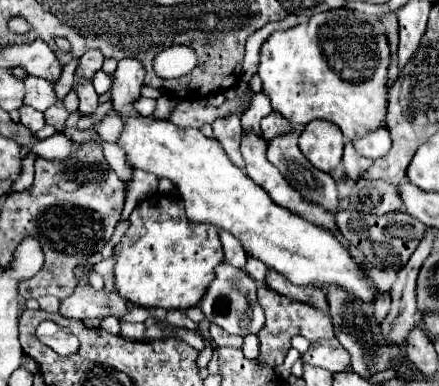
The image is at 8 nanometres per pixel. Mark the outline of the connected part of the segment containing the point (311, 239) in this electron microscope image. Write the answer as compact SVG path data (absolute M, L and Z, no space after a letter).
M133 116L123 122L123 130L119 134L117 146L125 150L127 164L131 168L151 172L157 178L167 178L179 188L179 194L185 202L185 214L187 220L191 220L191 224L215 224L217 228L231 232L251 258L261 260L267 268L283 274L289 282L297 286L315 286L321 288L323 292L327 292L327 288L331 286L347 288L351 296L363 300L365 304L375 304L383 294L375 288L367 268L351 254L349 246L341 244L335 238L335 234L331 234L331 230L319 228L317 224L303 220L299 214L275 204L261 186L249 180L249 176L241 168L231 164L219 140L203 136L201 130L197 128L179 128L169 120L157 120L153 116Z

